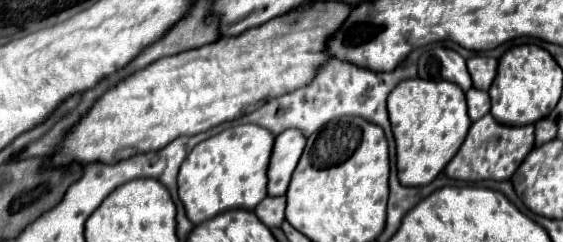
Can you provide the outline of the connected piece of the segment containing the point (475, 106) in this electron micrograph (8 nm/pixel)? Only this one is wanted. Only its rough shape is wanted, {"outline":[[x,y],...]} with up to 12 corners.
{"outline":[[471,87],[467,95],[471,121],[489,113],[487,91]]}

